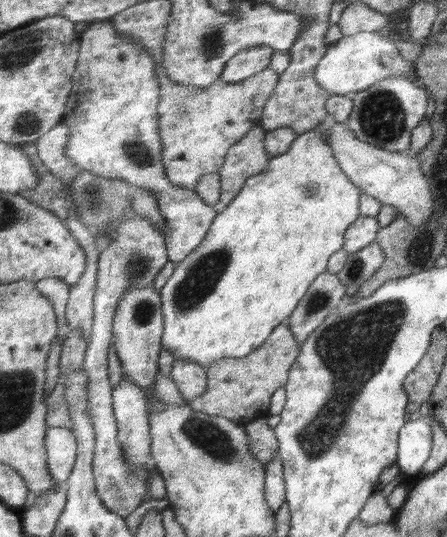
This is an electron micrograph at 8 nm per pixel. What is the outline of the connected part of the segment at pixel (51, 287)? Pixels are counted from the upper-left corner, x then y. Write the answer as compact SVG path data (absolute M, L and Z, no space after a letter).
M46 277L35 282L35 288L44 296L50 298L53 303L54 311L56 311L56 322L58 323L58 338L60 344L63 345L67 335L71 332L65 317L70 285L59 277Z

